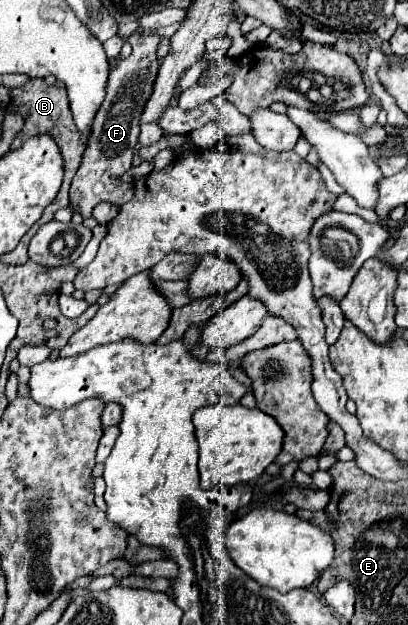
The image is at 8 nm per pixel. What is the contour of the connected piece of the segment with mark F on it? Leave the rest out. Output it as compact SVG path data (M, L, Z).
M133 35L129 37L133 47L131 57L123 59L113 67L107 81L107 97L93 121L93 133L87 141L87 149L83 153L83 161L71 181L69 189L69 207L79 213L83 219L91 215L91 209L103 199L115 199L115 205L123 205L133 197L133 187L121 183L117 177L123 175L133 161L137 137L139 137L139 117L147 99L151 97L153 83L157 79L159 61L155 57L157 51L157 35Z

